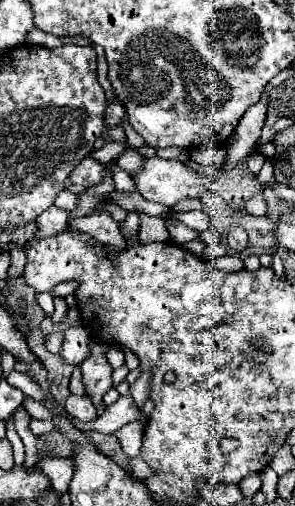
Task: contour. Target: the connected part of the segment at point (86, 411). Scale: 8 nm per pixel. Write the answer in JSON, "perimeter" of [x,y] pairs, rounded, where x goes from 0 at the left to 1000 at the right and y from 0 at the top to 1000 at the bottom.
{"perimeter":[[[237,779],[231,791],[224,791],[224,798],[217,798],[217,806],[224,806],[224,814],[244,826],[264,826],[278,834],[325,830],[325,806],[312,802],[305,787],[292,787],[292,783],[251,783],[251,779]]]}

